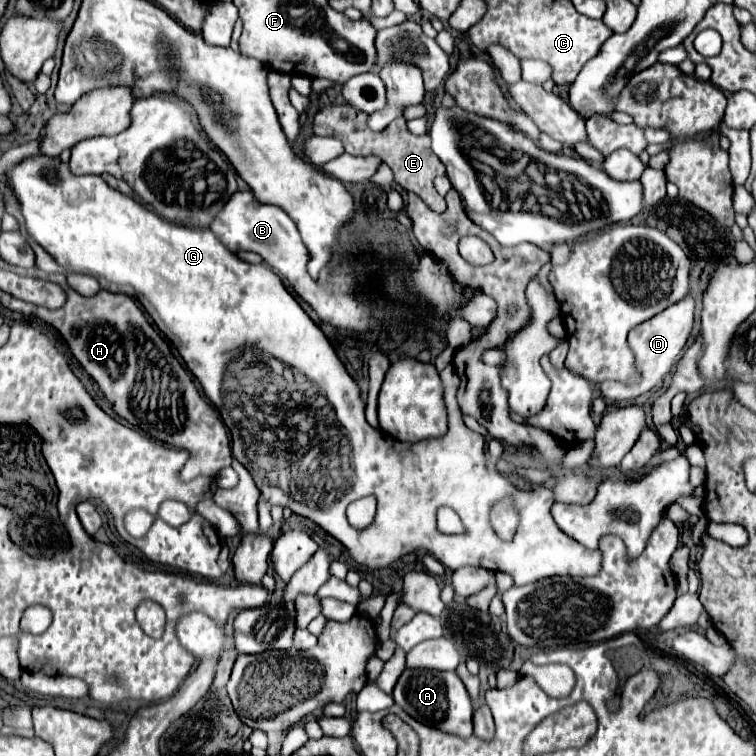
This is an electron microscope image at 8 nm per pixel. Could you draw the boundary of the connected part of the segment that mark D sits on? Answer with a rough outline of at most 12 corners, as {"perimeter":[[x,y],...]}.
{"perimeter":[[691,293],[631,329],[639,385],[603,381],[611,401],[663,383],[695,321]]}

